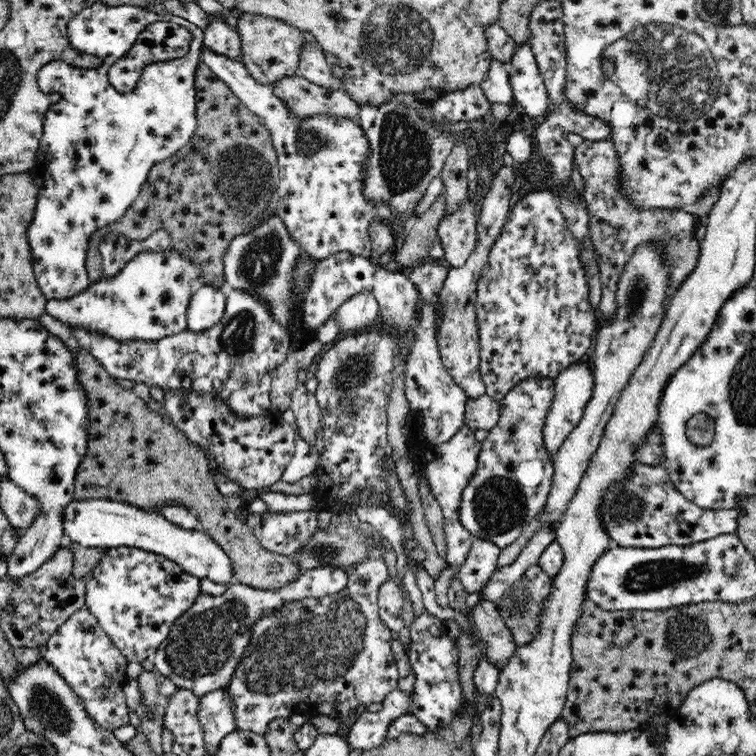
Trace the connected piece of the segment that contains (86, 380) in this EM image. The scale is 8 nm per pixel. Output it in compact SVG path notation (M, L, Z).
M84 346L75 356L75 368L78 381L85 389L89 400L89 428L86 444L86 456L82 458L75 477L75 499L110 499L125 502L144 510L160 509L164 506L182 505L192 510L199 518L200 529L214 539L220 548L230 557L232 569L237 582L258 589L282 588L294 582L302 570L292 557L267 551L258 542L253 530L242 519L238 519L234 511L230 511L227 499L224 498L215 484L210 461L200 449L180 429L173 424L169 416L163 416L149 408L146 402L133 390L118 385L116 378L110 377L102 364L95 360Z

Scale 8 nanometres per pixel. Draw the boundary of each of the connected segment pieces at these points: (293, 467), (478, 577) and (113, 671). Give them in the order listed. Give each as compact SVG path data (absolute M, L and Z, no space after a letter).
M295 432L295 451L286 470L283 472L282 481L286 483L295 483L302 478L317 472L317 462L320 460L320 453L314 445L302 439L302 435Z
M474 537L464 564L456 575L468 593L479 592L496 570L501 548Z
M84 605L79 608L64 624L62 624L50 638L38 648L40 657L55 668L72 692L81 700L86 714L90 716L100 727L113 732L115 728L120 728L129 723L128 704L122 691L122 683L127 679L126 663L127 658L121 650L112 642L112 639L99 626L98 620Z

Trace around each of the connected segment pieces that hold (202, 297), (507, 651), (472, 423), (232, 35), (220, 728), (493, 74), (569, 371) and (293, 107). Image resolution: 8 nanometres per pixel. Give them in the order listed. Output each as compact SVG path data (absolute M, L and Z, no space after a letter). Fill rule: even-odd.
M201 284L189 298L186 311L188 330L200 332L218 324L225 312L227 290Z
M480 600L470 610L473 626L483 643L485 656L498 667L498 672L513 655L518 644L515 643L506 622L502 621L498 605L490 600Z
M484 394L480 398L468 398L466 404L465 426L472 430L490 430L501 418L500 406L492 398Z
M209 15L211 18L208 26L203 29L203 46L209 48L218 55L223 54L230 60L242 63L242 49L239 33L218 17Z
M226 687L199 697L197 715L203 730L205 749L208 754L217 754L220 741L237 730L234 707Z
M492 59L485 79L479 84L491 104L507 104L512 107L516 104L510 84L508 67L502 61Z
M588 362L572 363L555 379L553 402L545 421L543 440L550 455L554 456L558 452L568 434L582 421L594 386L594 373Z
M296 75L277 80L271 89L296 119L334 115L338 119L358 120L359 105L344 90L330 90Z

